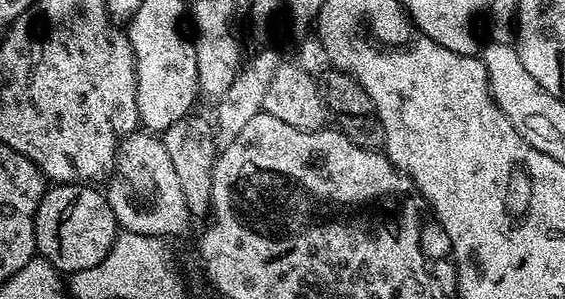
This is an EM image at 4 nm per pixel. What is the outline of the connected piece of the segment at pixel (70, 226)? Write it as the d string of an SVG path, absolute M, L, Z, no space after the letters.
M84 183L50 186L45 196L41 198L41 204L35 213L35 241L40 258L45 259L62 273L72 273L98 265L107 257L108 251L118 237L117 218L109 204L109 196L104 190L96 191L95 188L96 186Z

